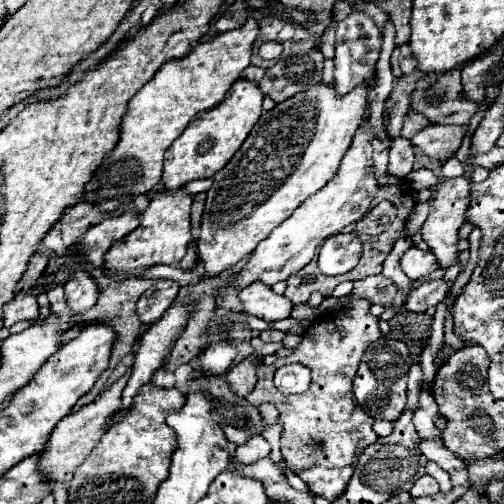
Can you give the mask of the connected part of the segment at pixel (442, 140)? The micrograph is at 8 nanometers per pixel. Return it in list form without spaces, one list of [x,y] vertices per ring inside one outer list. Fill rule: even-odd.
[[[426,126],[410,142],[418,146],[432,160],[450,158],[460,148],[466,136],[466,126]]]

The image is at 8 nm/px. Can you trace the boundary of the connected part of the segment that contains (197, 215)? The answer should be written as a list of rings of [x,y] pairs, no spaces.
[[[206,192],[198,194],[192,202],[192,228],[200,228],[200,218],[202,218],[202,210],[204,210],[204,202],[206,202]]]

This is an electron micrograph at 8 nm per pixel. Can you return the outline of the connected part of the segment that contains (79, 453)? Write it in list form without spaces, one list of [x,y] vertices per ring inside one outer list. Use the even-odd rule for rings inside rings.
[[[130,370],[116,380],[108,390],[104,390],[94,402],[86,404],[84,408],[80,408],[76,414],[68,414],[64,420],[58,422],[58,426],[54,428],[50,440],[48,440],[48,448],[40,458],[40,470],[52,480],[52,484],[68,484],[72,480],[74,470],[84,462],[84,458],[92,452],[92,448],[100,442],[102,434],[106,432],[104,428],[108,426],[106,422],[110,422],[110,418],[114,416],[114,412],[118,414],[122,408],[122,388],[126,386],[126,380],[130,378]]]

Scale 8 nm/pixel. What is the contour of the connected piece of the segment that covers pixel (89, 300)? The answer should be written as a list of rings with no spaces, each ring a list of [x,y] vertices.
[[[78,276],[78,280],[70,280],[70,284],[64,286],[64,292],[66,292],[66,300],[74,316],[78,312],[92,308],[98,300],[96,282],[90,276]]]

